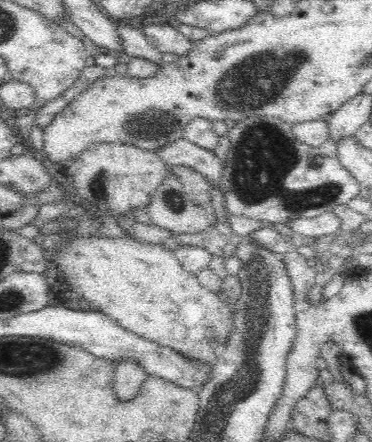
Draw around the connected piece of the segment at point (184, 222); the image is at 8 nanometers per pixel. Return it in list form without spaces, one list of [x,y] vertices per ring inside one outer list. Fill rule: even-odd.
[[[168,168],[166,177],[156,185],[152,195],[148,199],[148,214],[152,219],[153,225],[170,231],[172,234],[186,233],[187,235],[198,235],[206,228],[214,224],[215,212],[211,203],[208,205],[195,205],[194,200],[184,191],[183,183],[179,177]]]

